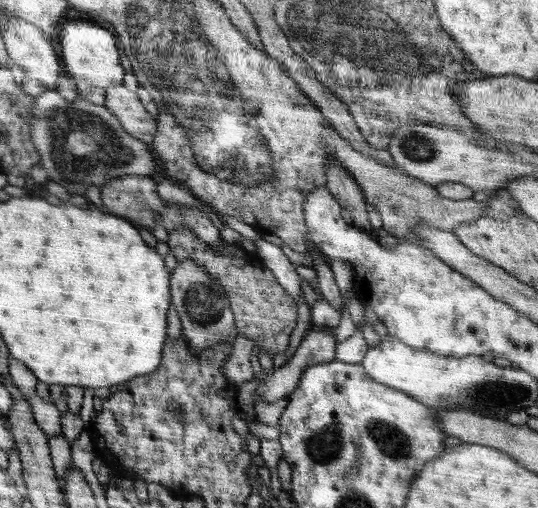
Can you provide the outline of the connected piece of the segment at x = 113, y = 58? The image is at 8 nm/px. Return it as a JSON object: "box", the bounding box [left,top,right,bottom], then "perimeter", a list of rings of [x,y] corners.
{"box":[56,20,125,87],"perimeter":[[[68,20],[61,28],[60,43],[56,45],[67,75],[83,79],[96,87],[116,87],[122,84],[125,69],[121,66],[115,34],[91,21]]]}

